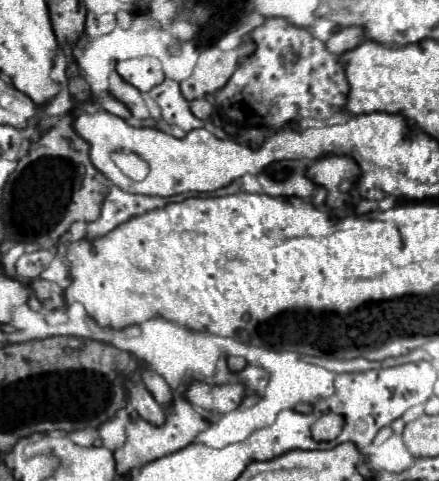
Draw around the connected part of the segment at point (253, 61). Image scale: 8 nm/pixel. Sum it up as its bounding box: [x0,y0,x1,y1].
[214,18,348,132]

